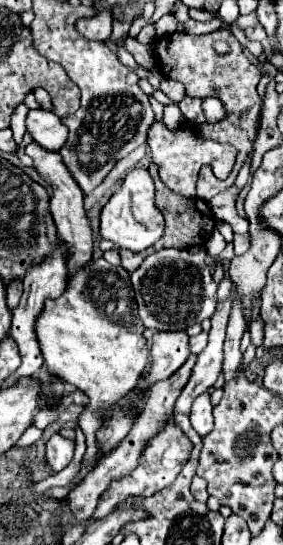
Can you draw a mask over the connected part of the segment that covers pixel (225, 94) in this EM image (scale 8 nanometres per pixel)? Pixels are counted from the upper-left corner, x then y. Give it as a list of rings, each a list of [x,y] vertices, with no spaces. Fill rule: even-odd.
[[[222,27],[214,33],[208,33],[208,35],[188,35],[188,33],[166,35],[166,37],[158,39],[154,53],[156,53],[158,69],[166,77],[182,81],[184,87],[186,87],[186,95],[190,95],[190,97],[218,97],[226,105],[228,119],[240,119],[242,135],[218,135],[218,137],[224,137],[224,139],[214,139],[218,143],[234,145],[236,151],[238,151],[234,169],[232,169],[228,179],[222,181],[222,179],[214,177],[214,171],[210,169],[210,165],[204,165],[198,173],[200,175],[198,177],[198,197],[204,199],[204,201],[210,201],[214,195],[218,195],[220,191],[224,191],[226,187],[230,187],[234,183],[242,163],[246,161],[246,155],[252,151],[252,141],[256,137],[258,115],[260,115],[260,97],[256,93],[256,85],[258,85],[262,73],[256,65],[250,63],[242,45],[238,43],[238,39],[226,27]],[[216,41],[226,41],[230,51],[226,55],[216,53],[216,49],[214,49]]]

